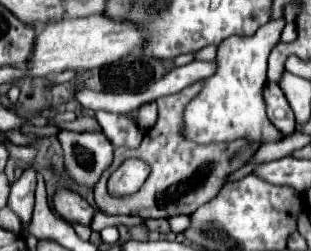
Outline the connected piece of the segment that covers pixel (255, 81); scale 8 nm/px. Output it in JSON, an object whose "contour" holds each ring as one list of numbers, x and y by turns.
{"contour":[[272,20,264,24,252,36,230,36,218,46,218,70,214,76,204,80,204,88,186,106,184,134,194,138,198,144,208,142,230,142,234,138,250,138,252,142,278,142,282,134,270,124,262,98,262,86,266,84,268,54,278,44,284,20]]}

